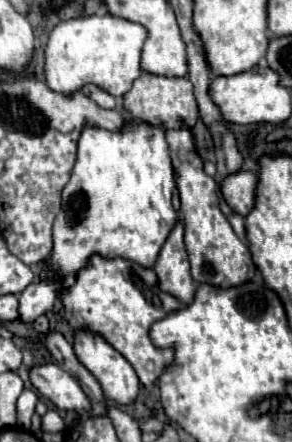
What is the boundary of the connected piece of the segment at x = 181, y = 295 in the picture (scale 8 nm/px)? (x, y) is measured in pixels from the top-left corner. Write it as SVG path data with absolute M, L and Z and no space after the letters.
M181 222L173 228L167 242L163 244L153 270L159 278L159 288L163 292L175 296L183 306L189 306L193 302L195 282L189 272L189 258L183 244Z

